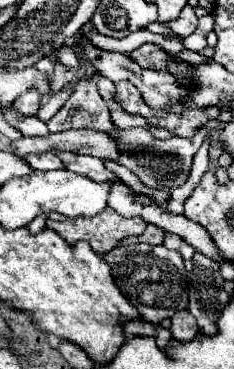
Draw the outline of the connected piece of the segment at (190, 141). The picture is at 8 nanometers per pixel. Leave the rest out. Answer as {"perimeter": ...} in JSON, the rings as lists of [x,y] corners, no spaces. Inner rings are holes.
{"perimeter":[[[210,120],[202,130],[198,130],[196,136],[192,138],[168,138],[168,140],[156,140],[152,138],[152,134],[144,128],[130,128],[130,130],[116,130],[110,136],[114,136],[122,148],[122,156],[116,160],[118,164],[124,164],[126,168],[130,168],[146,186],[154,186],[154,188],[162,188],[162,186],[182,186],[188,180],[190,174],[190,166],[192,166],[192,156],[196,154],[196,150],[200,148],[204,136],[216,128],[218,122]]]}

